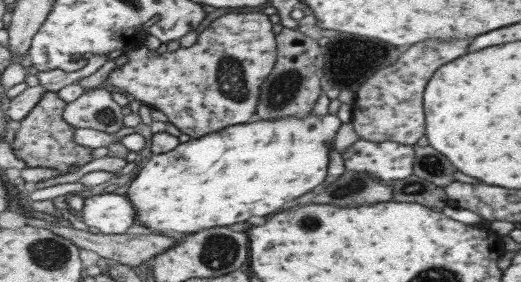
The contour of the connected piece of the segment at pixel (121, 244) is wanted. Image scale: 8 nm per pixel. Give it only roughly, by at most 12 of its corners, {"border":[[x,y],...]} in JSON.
{"border":[[47,229],[77,248],[139,266],[169,250],[177,239],[135,233],[103,234]]}

